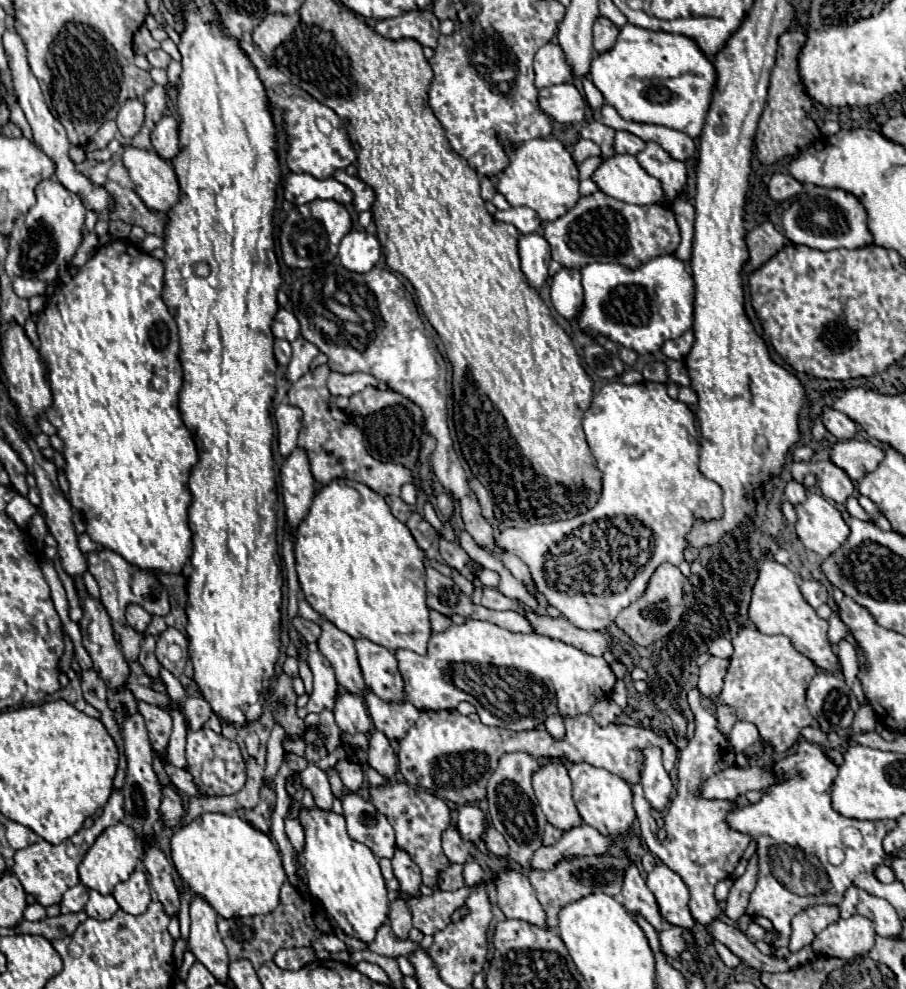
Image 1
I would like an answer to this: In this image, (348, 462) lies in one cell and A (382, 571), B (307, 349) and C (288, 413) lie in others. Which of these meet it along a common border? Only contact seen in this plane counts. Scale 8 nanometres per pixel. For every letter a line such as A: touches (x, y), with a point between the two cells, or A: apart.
A: touches (381, 497)
B: touches (300, 377)
C: touches (301, 419)

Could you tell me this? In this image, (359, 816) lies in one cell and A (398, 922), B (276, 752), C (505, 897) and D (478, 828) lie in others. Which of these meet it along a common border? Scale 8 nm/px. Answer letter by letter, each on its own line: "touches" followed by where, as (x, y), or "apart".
A: apart
B: apart
C: apart
D: apart

